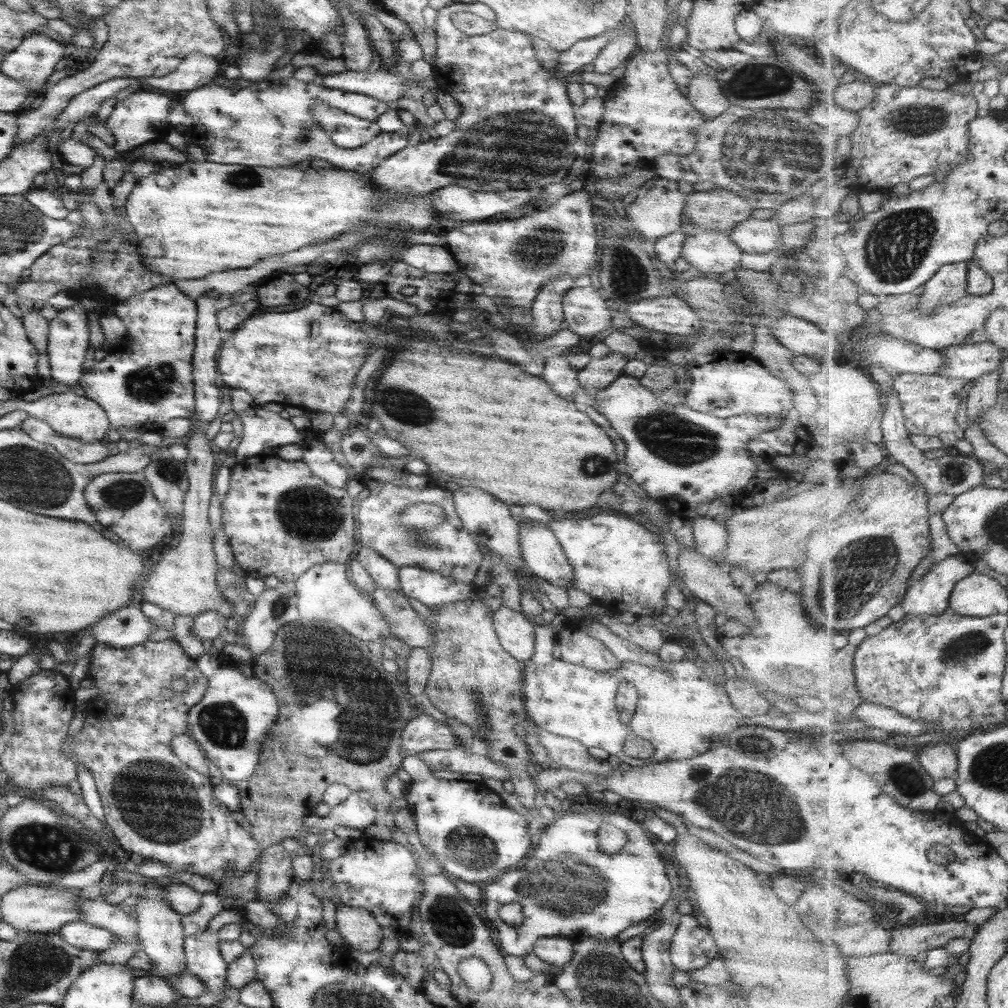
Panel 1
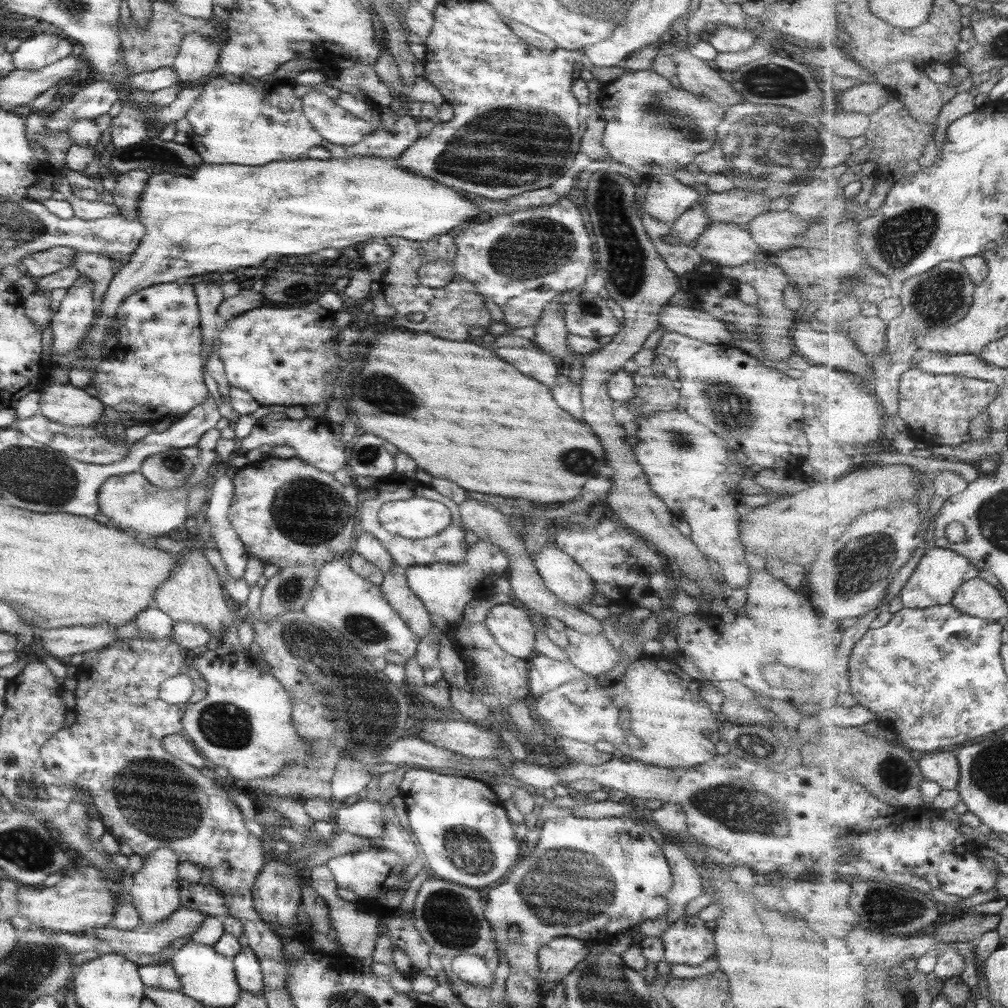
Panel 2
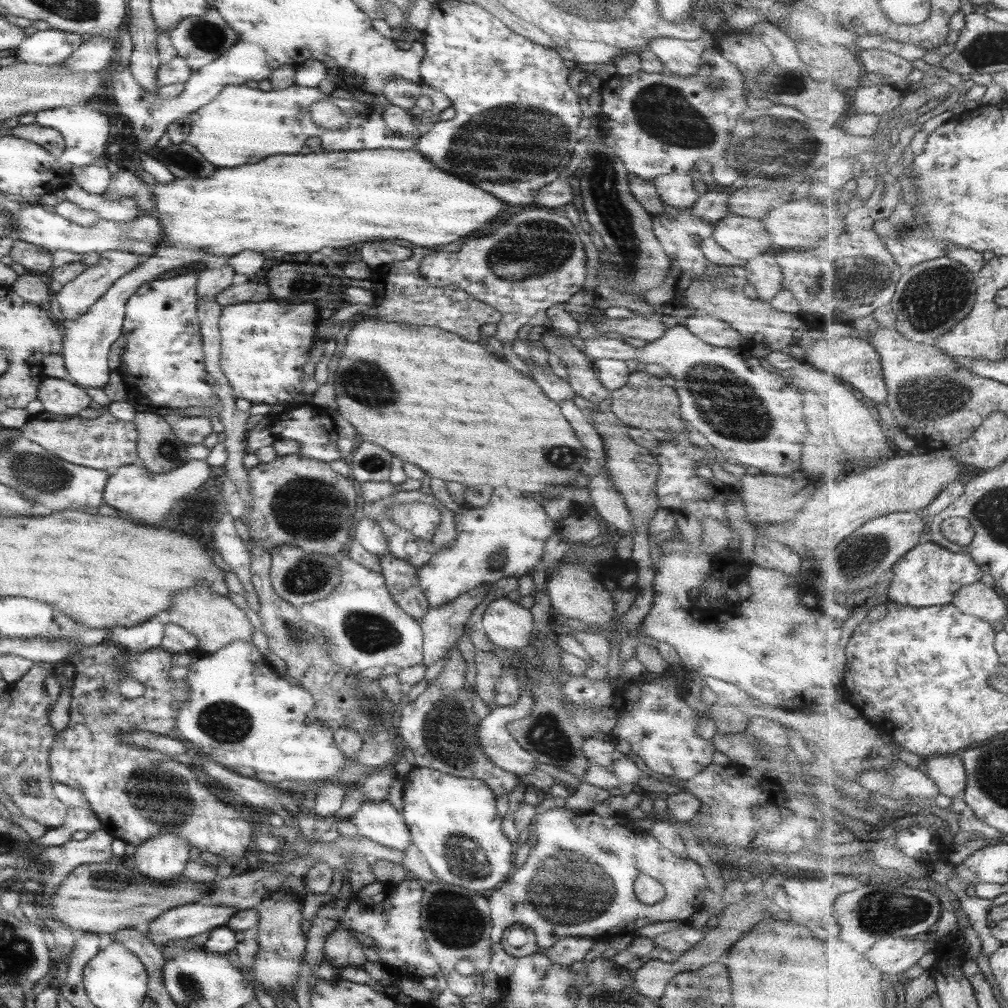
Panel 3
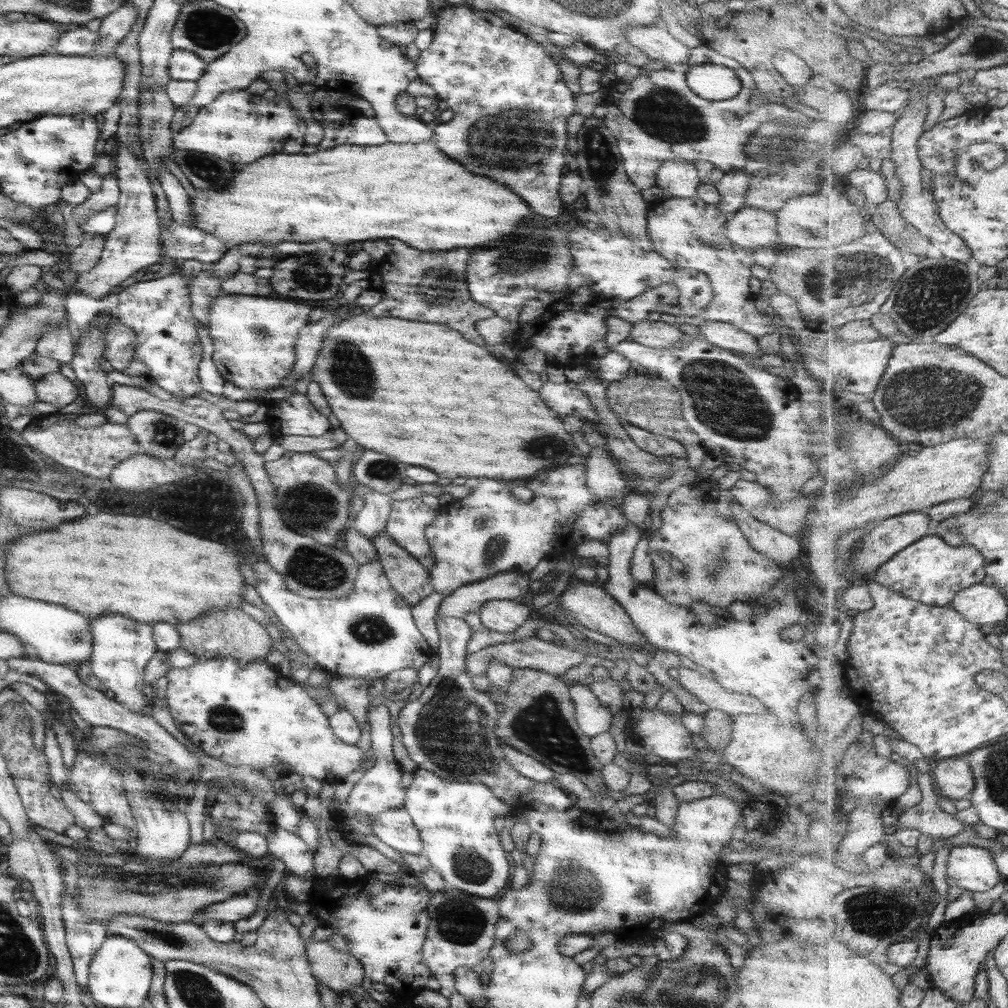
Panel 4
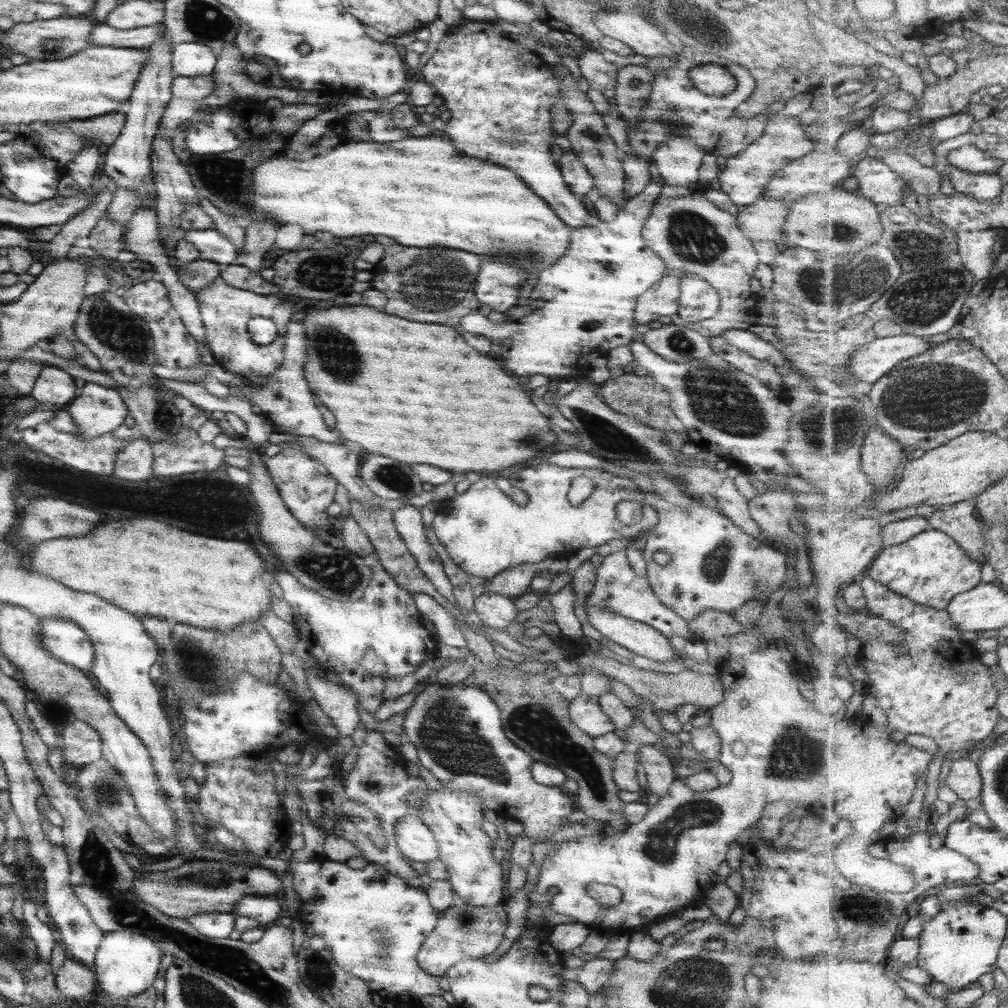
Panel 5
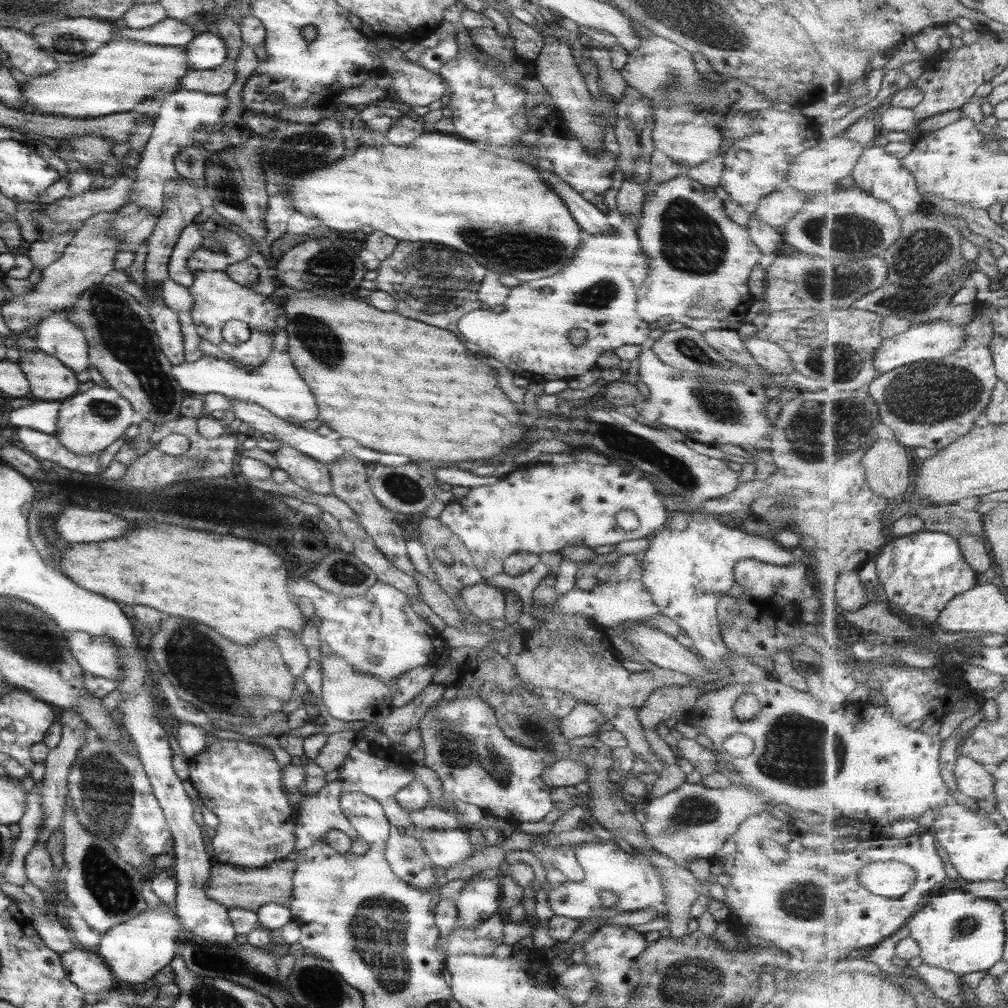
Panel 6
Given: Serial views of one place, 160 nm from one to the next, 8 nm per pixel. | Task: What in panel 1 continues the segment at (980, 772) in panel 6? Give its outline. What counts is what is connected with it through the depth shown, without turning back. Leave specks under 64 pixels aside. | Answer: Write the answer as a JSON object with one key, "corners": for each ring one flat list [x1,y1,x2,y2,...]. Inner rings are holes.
{"corners":[[951,742,928,744,917,755,929,776,937,780,956,777,959,758,956,747]]}

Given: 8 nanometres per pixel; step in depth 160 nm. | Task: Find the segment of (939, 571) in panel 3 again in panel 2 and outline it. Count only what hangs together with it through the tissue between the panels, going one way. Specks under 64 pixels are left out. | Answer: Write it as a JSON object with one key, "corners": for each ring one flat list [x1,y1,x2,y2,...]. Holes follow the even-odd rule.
{"corners":[[941,547,929,549,922,556,912,575,900,591,902,604,907,608,914,609,952,604,961,585,977,578,979,571,969,558,955,550]]}

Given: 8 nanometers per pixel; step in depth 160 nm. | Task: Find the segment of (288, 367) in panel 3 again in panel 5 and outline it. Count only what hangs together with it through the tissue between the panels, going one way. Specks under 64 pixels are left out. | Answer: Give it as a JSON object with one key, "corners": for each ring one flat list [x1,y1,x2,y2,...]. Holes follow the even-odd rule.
{"corners":[[217,275,217,278,207,286,196,290,194,295,204,327,205,344,212,353,213,363,219,364,233,376,239,376,239,378,252,382,266,379,277,370,277,366,281,366,283,358,281,348,283,348,285,330,291,325,289,318,295,312,293,304,283,302,283,299,274,295,255,294,253,291,229,286,222,281,220,275],[255,317,268,318,275,323,275,340,271,340,266,346,254,344,247,336,246,322]]}

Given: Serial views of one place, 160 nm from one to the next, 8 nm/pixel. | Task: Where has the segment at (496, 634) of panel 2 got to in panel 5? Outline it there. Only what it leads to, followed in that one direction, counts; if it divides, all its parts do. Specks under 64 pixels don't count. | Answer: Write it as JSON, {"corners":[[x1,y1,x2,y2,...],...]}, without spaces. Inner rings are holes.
{"corners":[[484,592,474,598,472,609,485,627,511,630,517,610,512,598]]}

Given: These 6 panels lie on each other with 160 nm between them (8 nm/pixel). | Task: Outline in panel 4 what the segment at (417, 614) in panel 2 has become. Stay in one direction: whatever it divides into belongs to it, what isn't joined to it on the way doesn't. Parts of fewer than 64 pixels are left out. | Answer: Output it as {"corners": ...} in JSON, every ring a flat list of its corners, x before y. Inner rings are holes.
{"corners":[[385,529,372,536,372,545,376,550,375,560,382,566,390,587,409,608,434,591,428,570,407,554,403,547,397,546]]}

